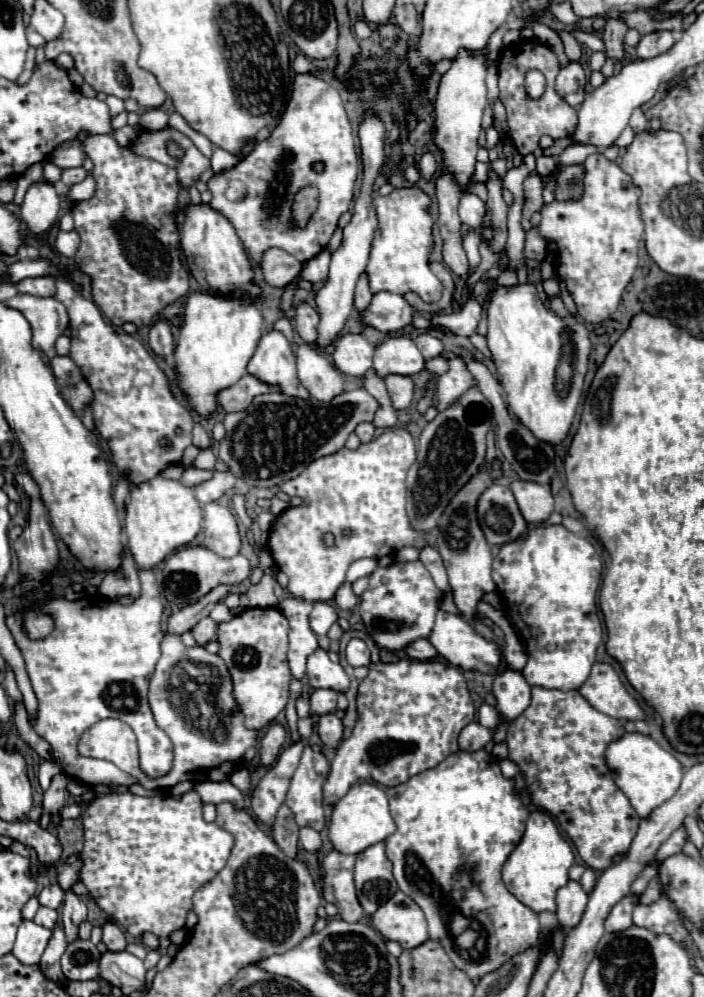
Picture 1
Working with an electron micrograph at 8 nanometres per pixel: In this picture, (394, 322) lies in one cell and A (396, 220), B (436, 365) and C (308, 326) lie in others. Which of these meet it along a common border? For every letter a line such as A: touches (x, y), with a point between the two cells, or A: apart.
A: touches (389, 291)
B: apart
C: apart

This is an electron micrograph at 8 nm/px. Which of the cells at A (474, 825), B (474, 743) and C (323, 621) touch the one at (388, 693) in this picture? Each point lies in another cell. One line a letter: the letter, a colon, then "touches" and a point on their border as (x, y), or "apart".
A: touches (423, 770)
B: touches (460, 733)
C: apart

